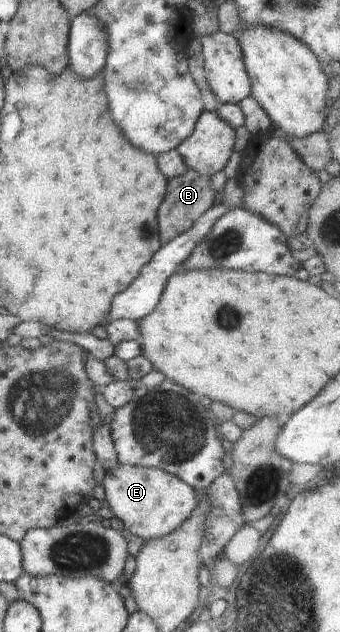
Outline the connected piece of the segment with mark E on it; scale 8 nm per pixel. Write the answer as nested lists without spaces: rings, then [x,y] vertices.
[[[117,464],[114,468],[106,470],[101,484],[106,500],[110,505],[114,516],[121,519],[128,532],[135,537],[147,540],[166,536],[177,529],[185,520],[188,520],[197,505],[196,491],[187,485],[182,479],[167,473],[159,468],[148,468],[143,466]]]

